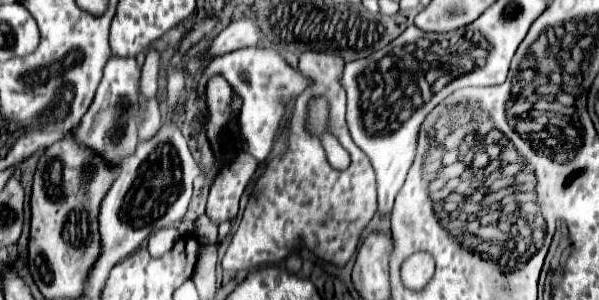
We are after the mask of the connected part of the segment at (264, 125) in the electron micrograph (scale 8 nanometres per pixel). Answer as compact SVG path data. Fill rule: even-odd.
M257 46L235 50L211 60L211 64L205 68L205 72L201 74L197 82L197 92L203 92L207 82L213 76L223 76L243 98L243 108L241 108L241 118L239 118L243 150L253 154L259 162L263 162L269 156L279 124L283 122L283 116L285 116L283 104L289 104L291 98L295 98L307 88L309 84L307 78L299 70L291 68L275 50L257 48Z

